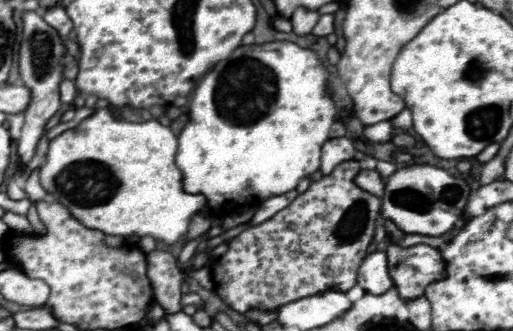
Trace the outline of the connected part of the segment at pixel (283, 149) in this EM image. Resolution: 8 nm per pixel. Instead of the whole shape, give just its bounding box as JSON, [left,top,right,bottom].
[176,42,336,214]

